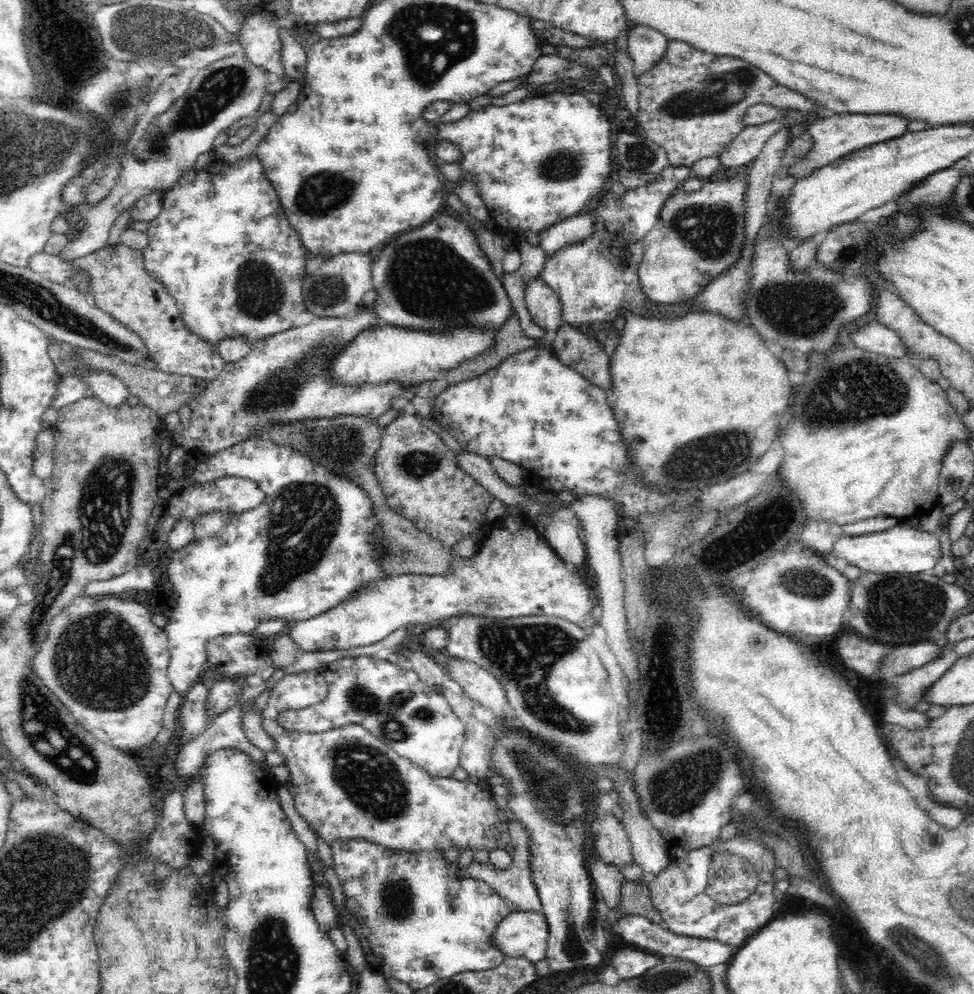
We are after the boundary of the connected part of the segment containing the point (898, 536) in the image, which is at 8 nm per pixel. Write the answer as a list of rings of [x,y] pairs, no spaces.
[[[898,523],[886,530],[862,536],[841,537],[825,558],[836,558],[848,564],[854,564],[863,572],[874,574],[914,574],[916,572],[932,572],[941,556],[938,535],[922,531],[921,526],[910,527]]]

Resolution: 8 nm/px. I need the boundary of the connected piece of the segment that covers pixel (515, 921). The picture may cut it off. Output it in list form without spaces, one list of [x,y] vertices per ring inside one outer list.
[[[535,910],[532,912],[512,911],[504,917],[502,922],[498,923],[489,941],[506,957],[525,958],[535,963],[545,958],[548,937],[548,923],[541,910],[538,912]]]

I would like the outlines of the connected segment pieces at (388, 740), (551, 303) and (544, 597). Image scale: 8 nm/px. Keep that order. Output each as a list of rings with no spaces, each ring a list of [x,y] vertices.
[[[372,656],[344,657],[335,660],[320,672],[329,691],[326,698],[312,707],[302,710],[288,710],[281,714],[278,722],[288,730],[298,732],[326,732],[330,728],[340,728],[346,724],[361,724],[380,741],[392,748],[400,757],[411,760],[418,767],[435,777],[451,777],[458,768],[461,749],[465,742],[465,725],[448,705],[446,697],[438,691],[430,691],[420,681],[418,674],[407,672],[393,658],[376,659]]]
[[[542,276],[527,282],[524,296],[528,312],[540,328],[546,332],[556,332],[562,326],[562,303],[546,281],[542,280]]]
[[[504,511],[501,517],[489,524],[486,533],[484,542],[476,546],[476,552],[472,557],[452,560],[446,574],[402,574],[373,580],[356,589],[338,606],[327,609],[327,612],[309,620],[292,623],[286,632],[299,647],[300,652],[348,650],[373,645],[402,627],[448,627],[448,621],[465,615],[486,617],[490,620],[558,616],[582,626],[588,633],[591,632],[590,628],[587,630],[585,618],[587,615],[595,614],[592,593],[587,590],[578,574],[548,545],[528,515],[516,516]]]

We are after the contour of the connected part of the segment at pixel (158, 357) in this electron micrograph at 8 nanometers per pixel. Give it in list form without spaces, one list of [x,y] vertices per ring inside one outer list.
[[[120,242],[115,245],[107,244],[96,252],[91,252],[88,256],[84,256],[84,258],[70,260],[70,262],[65,262],[59,256],[48,254],[44,250],[30,256],[29,268],[36,274],[62,285],[66,285],[66,282],[72,280],[72,275],[75,271],[76,273],[79,271],[86,273],[89,276],[87,295],[93,299],[98,308],[102,309],[102,312],[109,314],[123,326],[127,326],[143,340],[147,348],[147,355],[153,360],[153,368],[156,370],[210,381],[214,380],[222,372],[224,365],[227,363],[220,356],[216,345],[211,346],[208,341],[200,339],[184,325],[174,297],[168,293],[168,289],[166,289],[164,284],[154,279],[154,276],[150,275],[148,270],[146,270],[144,253],[141,250],[130,248]]]

